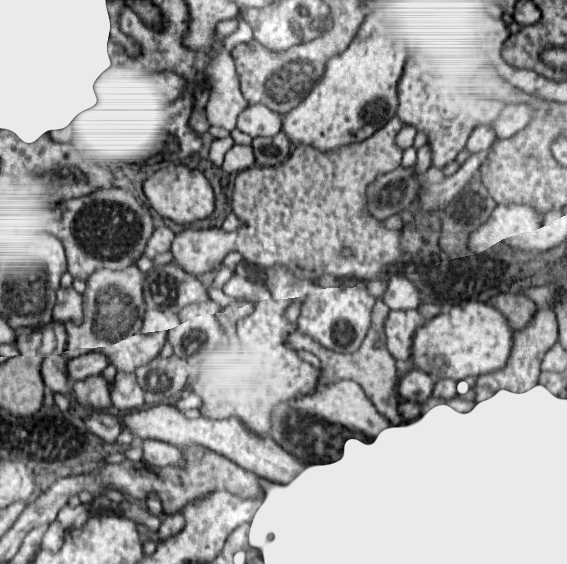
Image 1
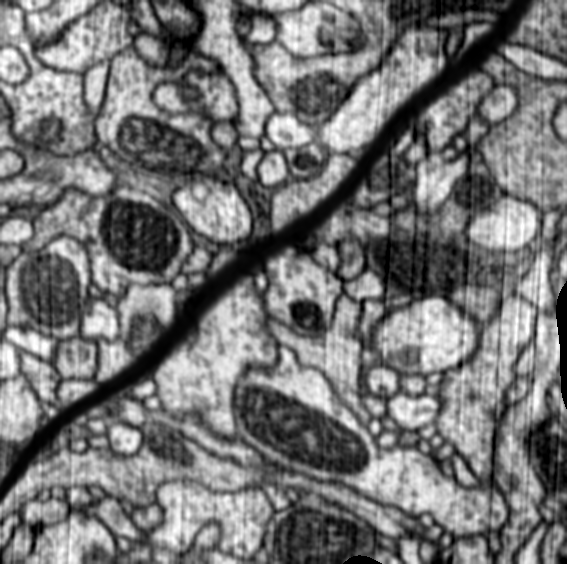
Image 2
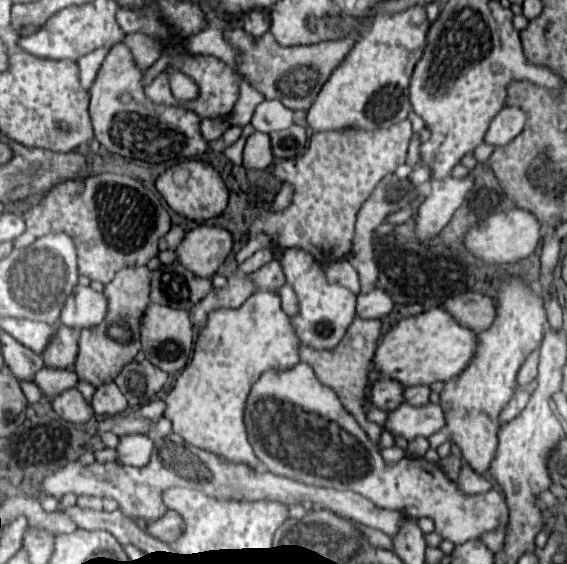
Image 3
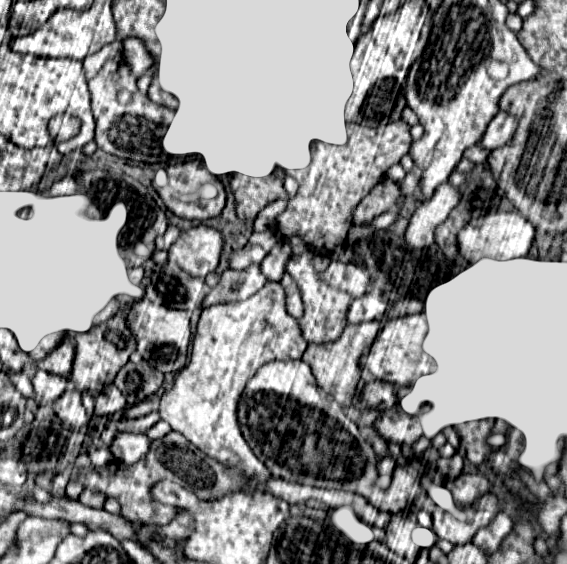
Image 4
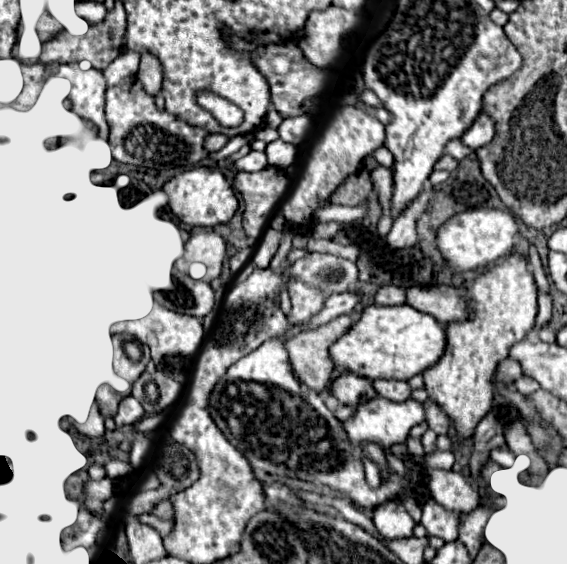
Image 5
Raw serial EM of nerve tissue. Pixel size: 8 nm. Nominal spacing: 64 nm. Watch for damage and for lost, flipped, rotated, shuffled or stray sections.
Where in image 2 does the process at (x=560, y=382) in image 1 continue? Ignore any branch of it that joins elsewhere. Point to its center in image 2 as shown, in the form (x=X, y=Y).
(x=520, y=389)

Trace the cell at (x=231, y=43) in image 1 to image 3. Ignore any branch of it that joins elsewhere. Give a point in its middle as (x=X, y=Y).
(x=256, y=23)

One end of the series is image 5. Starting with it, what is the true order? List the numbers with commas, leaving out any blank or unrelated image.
5, 4, 3, 2, 1

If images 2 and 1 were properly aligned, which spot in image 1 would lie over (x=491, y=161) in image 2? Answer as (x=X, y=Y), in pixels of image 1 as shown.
(x=486, y=177)

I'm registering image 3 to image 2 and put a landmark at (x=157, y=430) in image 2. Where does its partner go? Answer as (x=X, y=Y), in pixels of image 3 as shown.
(x=172, y=445)

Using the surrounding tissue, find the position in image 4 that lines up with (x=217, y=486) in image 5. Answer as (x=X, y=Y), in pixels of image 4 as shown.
(x=242, y=498)

